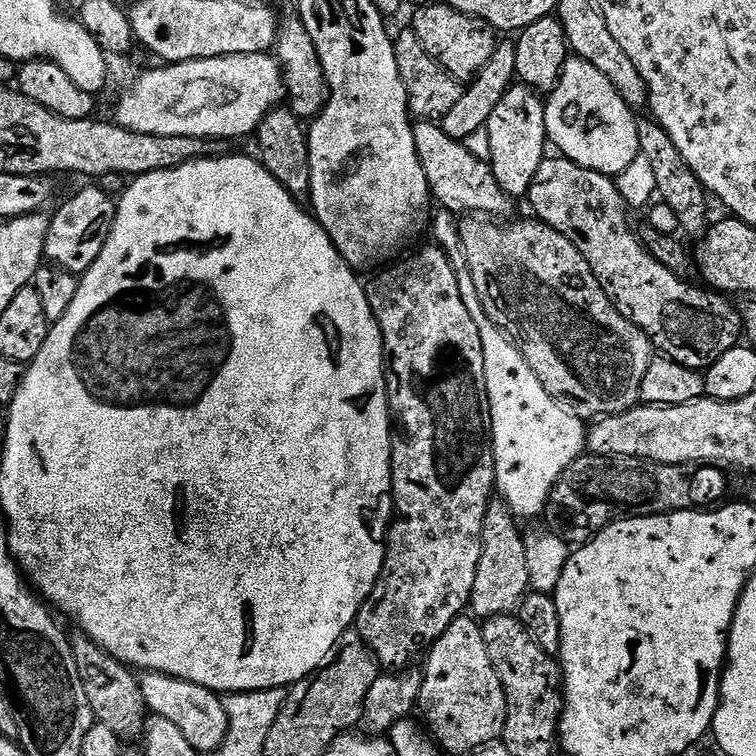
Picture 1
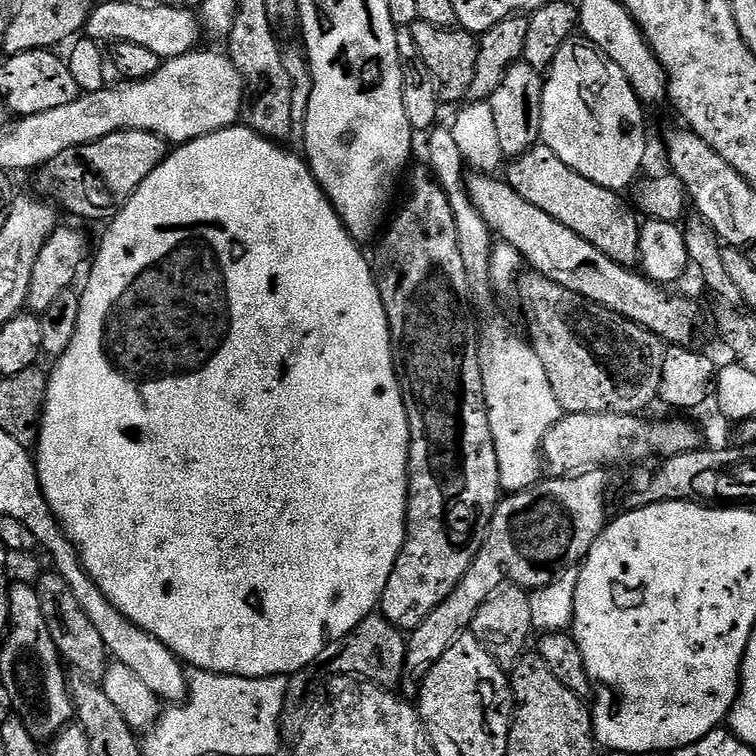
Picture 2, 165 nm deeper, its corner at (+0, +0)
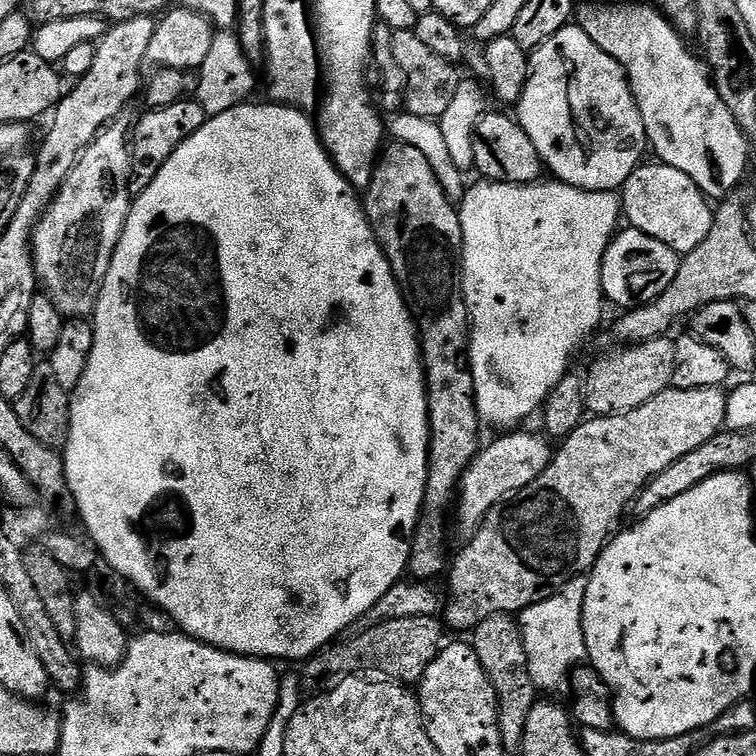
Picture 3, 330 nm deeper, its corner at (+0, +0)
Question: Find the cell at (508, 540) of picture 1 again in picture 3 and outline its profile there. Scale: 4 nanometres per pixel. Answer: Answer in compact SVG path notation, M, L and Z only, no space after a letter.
M508 614L486 618L472 629L470 643L478 654L478 662L482 662L482 670L486 670L496 691L504 751L508 754L519 753L526 718L530 718L530 710L538 699L538 689L532 684L530 670L527 668L526 646L523 645L519 623Z

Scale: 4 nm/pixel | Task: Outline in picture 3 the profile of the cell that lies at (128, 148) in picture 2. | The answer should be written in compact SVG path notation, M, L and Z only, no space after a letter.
M185 98L165 108L154 108L145 113L145 116L137 122L136 128L134 124L130 132L133 162L128 178L128 191L133 197L140 196L142 190L146 190L150 182L154 182L158 170L166 166L166 158L170 158L170 154L174 154L174 150L178 150L178 146L182 146L186 138L198 134L198 130L202 130L202 126L209 118L195 98Z

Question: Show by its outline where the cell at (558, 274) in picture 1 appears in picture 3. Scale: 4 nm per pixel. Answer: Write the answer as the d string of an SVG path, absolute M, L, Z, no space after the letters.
M671 339L648 340L645 344L630 344L600 356L586 376L586 408L592 416L617 416L634 410L650 398L672 387L674 378L674 343Z

